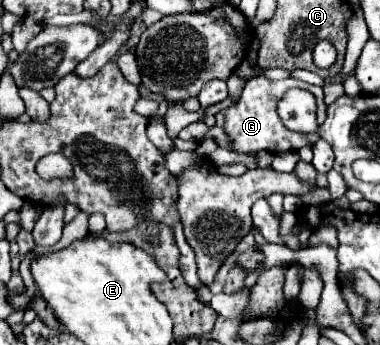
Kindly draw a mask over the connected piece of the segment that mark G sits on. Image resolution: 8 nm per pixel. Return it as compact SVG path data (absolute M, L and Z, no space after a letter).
M254 76L246 82L244 86L244 92L240 96L240 100L218 112L216 114L216 124L220 128L226 130L226 134L230 134L232 142L234 142L234 152L250 152L250 150L266 150L266 152L272 152L272 154L278 154L278 152L288 152L288 150L298 150L302 146L308 146L308 144L314 144L320 136L318 134L300 134L300 132L292 132L288 130L280 116L278 116L278 110L276 110L276 102L284 96L286 90L290 88L304 88L308 92L312 92L316 98L317 103L317 122L324 122L326 118L326 104L324 104L324 94L322 94L322 88L320 86L314 86L314 84L308 84L308 82L302 82L302 80L294 80L294 78L284 78L284 80L266 80L264 76Z

